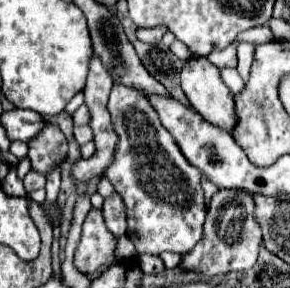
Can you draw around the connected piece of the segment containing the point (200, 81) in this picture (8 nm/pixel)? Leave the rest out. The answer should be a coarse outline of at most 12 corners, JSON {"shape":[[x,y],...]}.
{"shape":[[193,57],[181,71],[191,107],[231,133],[237,125],[233,93],[219,69]]}

